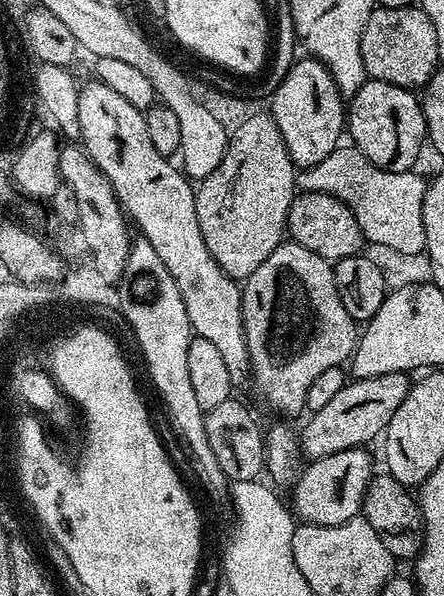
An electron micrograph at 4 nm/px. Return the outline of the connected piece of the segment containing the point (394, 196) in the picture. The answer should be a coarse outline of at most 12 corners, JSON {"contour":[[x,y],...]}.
{"contour":[[339,144],[298,176],[343,202],[367,243],[425,251],[415,171]]}

